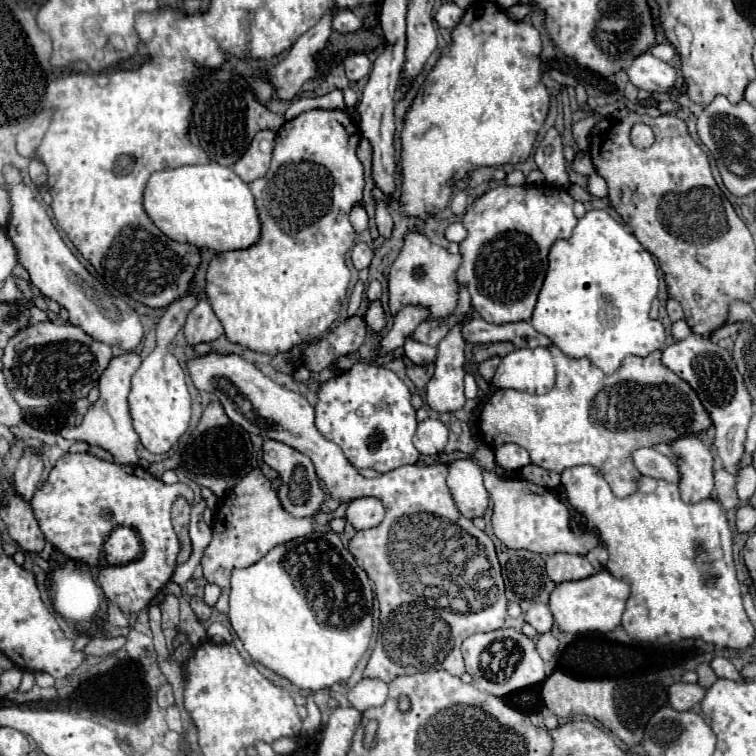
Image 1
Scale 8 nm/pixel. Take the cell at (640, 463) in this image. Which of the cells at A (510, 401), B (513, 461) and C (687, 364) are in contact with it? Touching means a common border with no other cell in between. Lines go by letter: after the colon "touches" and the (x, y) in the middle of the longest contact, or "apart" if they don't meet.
A: touches (633, 461)
B: apart
C: apart

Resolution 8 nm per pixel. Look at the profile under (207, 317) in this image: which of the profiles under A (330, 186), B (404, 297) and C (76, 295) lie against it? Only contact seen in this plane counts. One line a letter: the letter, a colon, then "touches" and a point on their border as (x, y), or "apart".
A: touches (214, 313)
B: apart
C: apart

